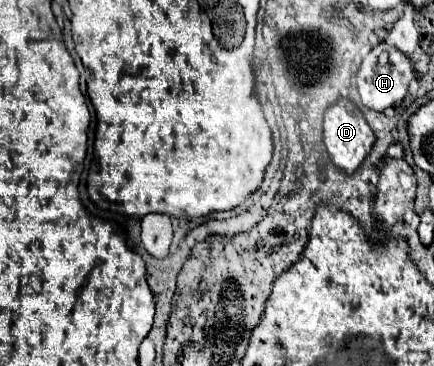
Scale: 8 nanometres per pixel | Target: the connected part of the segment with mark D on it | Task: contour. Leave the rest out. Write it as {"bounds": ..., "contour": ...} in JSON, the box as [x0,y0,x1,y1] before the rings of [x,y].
{"bounds":[323,97,375,173],"contour":[[[343,97],[325,111],[325,133],[323,135],[325,135],[325,145],[327,145],[331,161],[345,173],[355,173],[359,165],[363,163],[363,159],[367,157],[367,153],[371,151],[371,145],[375,143],[375,135],[371,127],[367,125],[359,107],[353,101],[343,99]]]}

